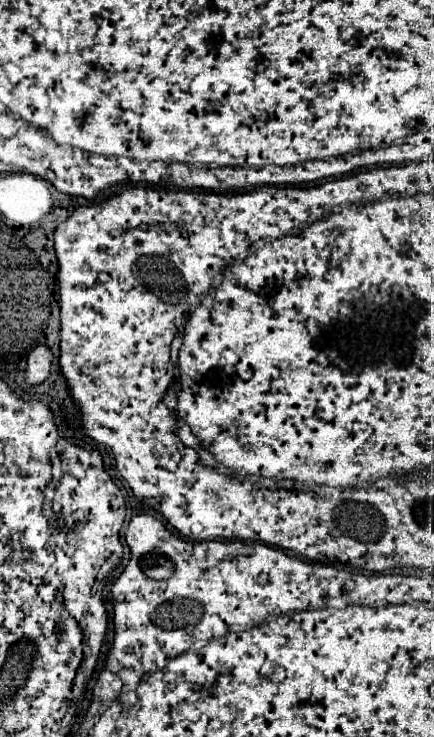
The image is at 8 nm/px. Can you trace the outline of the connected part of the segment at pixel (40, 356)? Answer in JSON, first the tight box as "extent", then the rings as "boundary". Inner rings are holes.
{"extent":[27,346,51,386],"boundary":[[[37,346],[31,350],[31,354],[27,356],[27,386],[37,386],[41,382],[47,380],[49,376],[49,368],[51,368],[51,350],[47,346]]]}

